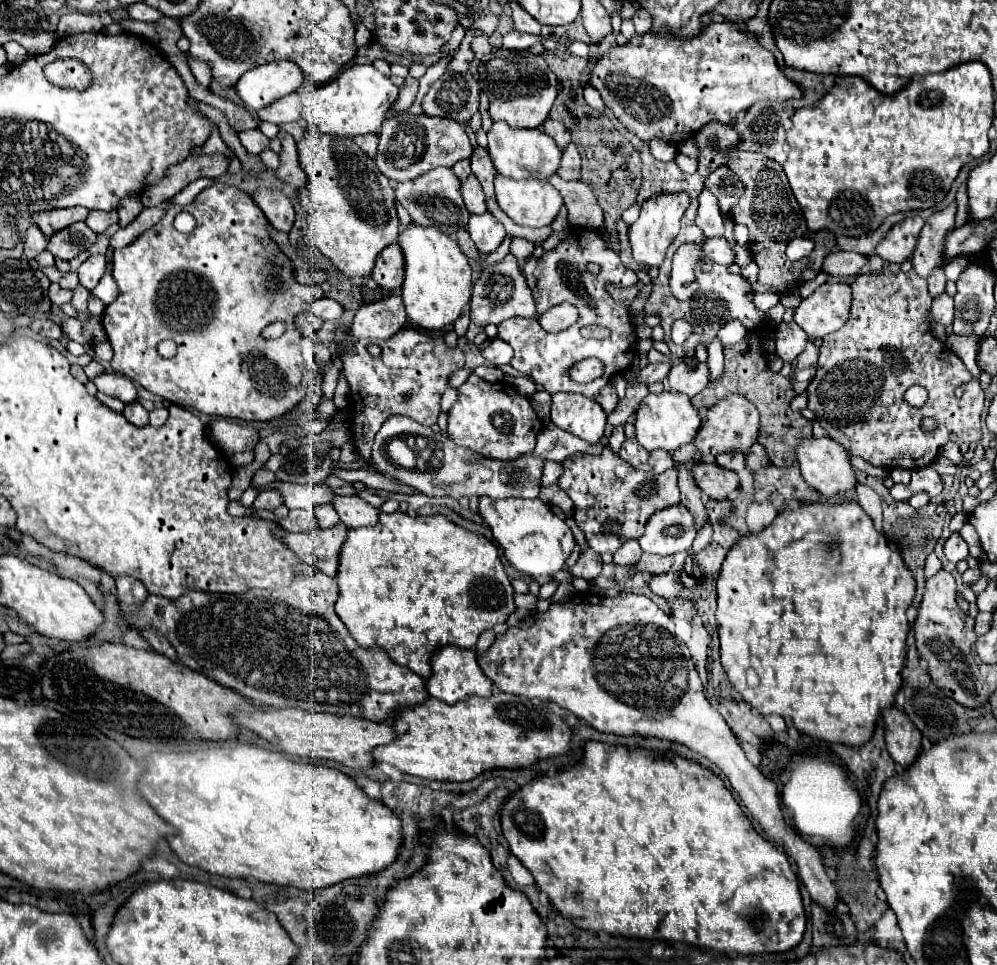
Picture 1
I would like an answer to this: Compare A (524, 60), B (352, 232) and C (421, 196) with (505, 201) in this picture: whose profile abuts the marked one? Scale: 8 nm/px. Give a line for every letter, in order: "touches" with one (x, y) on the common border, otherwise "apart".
A: apart
B: apart
C: apart

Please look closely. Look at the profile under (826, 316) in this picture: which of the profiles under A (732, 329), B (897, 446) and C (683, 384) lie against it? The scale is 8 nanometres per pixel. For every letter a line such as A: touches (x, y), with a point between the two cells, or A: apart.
A: apart
B: touches (847, 315)
C: apart

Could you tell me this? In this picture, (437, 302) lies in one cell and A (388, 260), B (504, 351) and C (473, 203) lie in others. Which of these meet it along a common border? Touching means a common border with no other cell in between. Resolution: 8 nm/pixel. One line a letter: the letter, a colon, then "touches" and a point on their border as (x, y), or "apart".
A: touches (403, 264)
B: apart
C: apart

